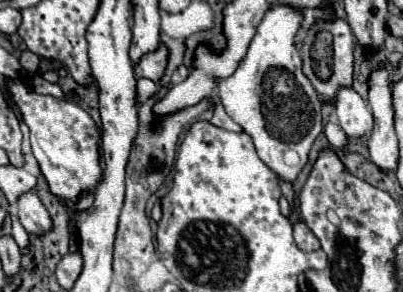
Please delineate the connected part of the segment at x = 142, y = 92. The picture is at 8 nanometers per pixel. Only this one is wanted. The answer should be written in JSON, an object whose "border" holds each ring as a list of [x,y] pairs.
{"border":[[[139,78],[137,80],[137,100],[139,102],[149,100],[155,92],[157,92],[157,84],[153,80],[149,80],[149,78]]]}

